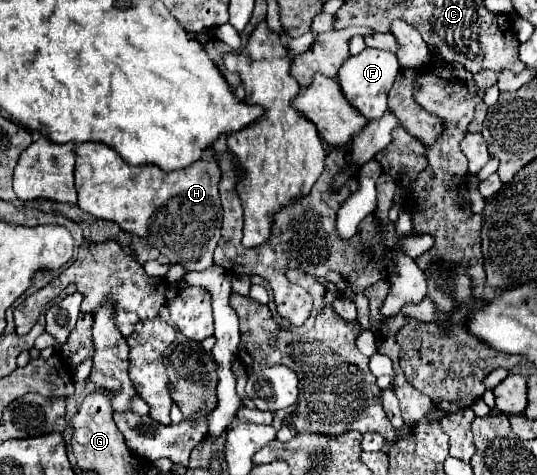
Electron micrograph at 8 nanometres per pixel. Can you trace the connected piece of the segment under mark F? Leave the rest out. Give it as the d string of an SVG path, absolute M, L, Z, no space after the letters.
M364 48L360 54L350 56L340 66L338 84L342 88L344 98L370 122L370 120L382 118L382 114L388 110L386 96L398 74L400 74L400 64L396 60L394 52L386 52L386 50L378 50L378 48Z

